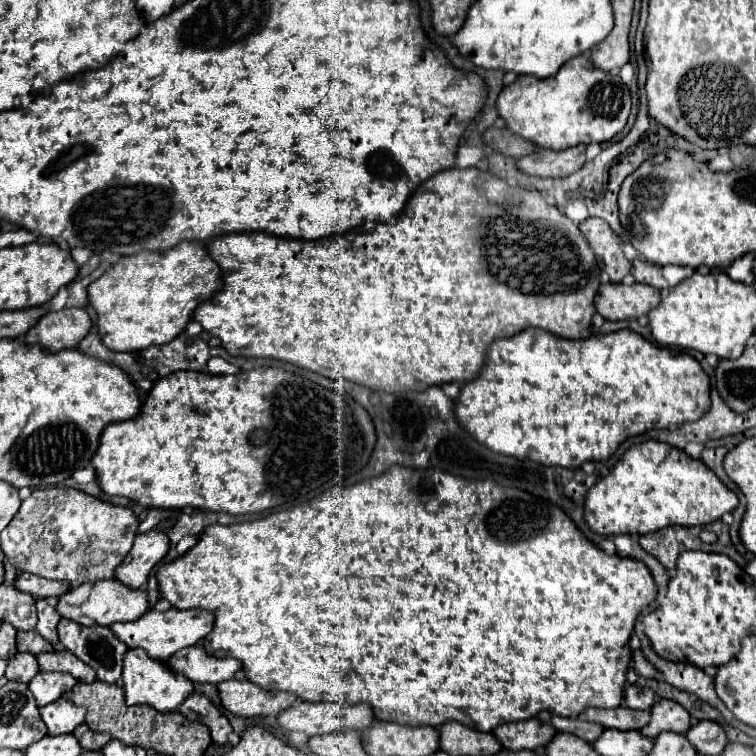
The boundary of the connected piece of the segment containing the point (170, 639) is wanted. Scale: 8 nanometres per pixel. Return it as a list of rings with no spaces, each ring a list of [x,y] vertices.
[[[149,609],[143,617],[139,617],[137,621],[129,621],[129,623],[113,623],[109,625],[109,629],[113,631],[113,635],[117,635],[117,639],[121,639],[129,649],[141,647],[147,651],[147,655],[151,659],[157,661],[165,661],[169,655],[177,653],[179,649],[191,647],[197,641],[201,641],[211,629],[213,629],[213,613],[205,611],[205,609],[167,609],[167,611],[155,611]]]

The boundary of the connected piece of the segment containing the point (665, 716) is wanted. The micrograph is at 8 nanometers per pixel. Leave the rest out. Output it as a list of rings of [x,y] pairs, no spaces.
[[[661,699],[651,707],[651,721],[641,729],[641,733],[649,739],[657,737],[663,731],[673,731],[673,733],[685,733],[691,727],[691,717],[689,713],[677,705],[675,701]]]

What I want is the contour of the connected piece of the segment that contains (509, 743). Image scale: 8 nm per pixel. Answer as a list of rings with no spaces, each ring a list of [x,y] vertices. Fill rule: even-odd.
[[[537,719],[505,723],[505,725],[499,725],[493,729],[493,735],[497,737],[497,741],[509,751],[543,747],[553,739],[555,733],[557,731],[553,727],[537,723]]]

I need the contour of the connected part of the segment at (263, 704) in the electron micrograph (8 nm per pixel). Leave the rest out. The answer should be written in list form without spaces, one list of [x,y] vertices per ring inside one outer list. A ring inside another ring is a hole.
[[[229,679],[217,685],[221,705],[237,717],[259,717],[259,715],[279,715],[283,709],[291,707],[297,697],[285,691],[265,691],[251,683],[249,679]]]

